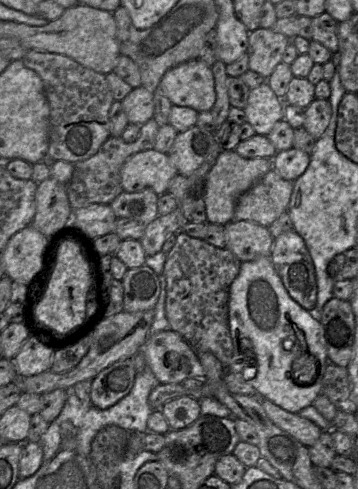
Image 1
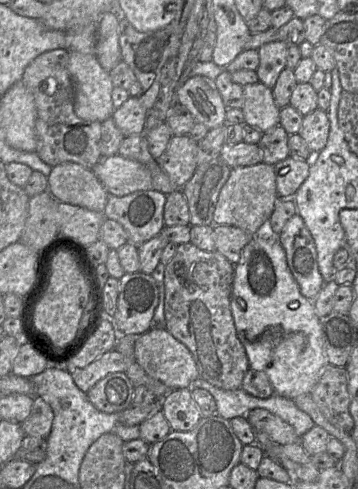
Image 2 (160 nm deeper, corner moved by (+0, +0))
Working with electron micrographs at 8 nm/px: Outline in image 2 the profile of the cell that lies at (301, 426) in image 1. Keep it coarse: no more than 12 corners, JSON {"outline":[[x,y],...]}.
{"outline":[[265,409],[250,411],[254,431],[277,444],[300,442],[290,424]]}

